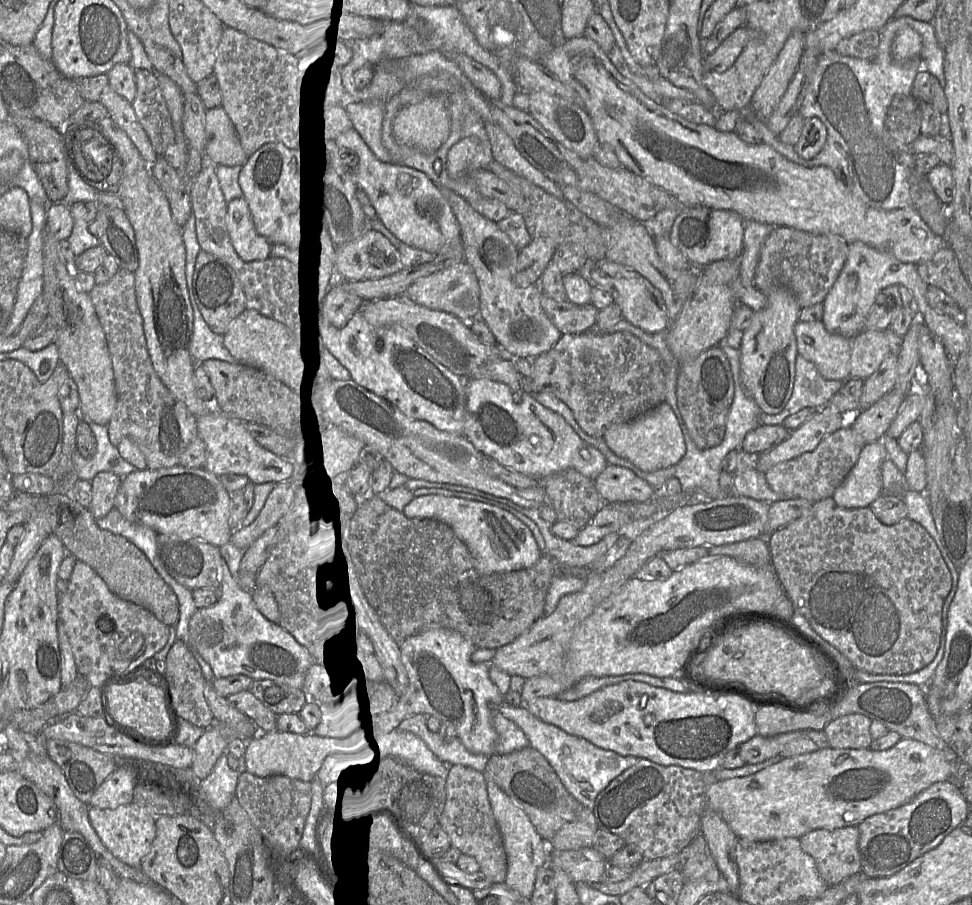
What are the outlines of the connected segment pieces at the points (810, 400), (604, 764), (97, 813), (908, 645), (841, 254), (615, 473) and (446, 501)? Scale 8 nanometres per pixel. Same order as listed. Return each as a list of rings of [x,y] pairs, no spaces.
[[[798,354],[795,363],[795,380],[793,392],[788,403],[786,404],[785,408],[777,414],[761,413],[759,421],[761,424],[765,425],[781,425],[788,415],[796,413],[803,408],[823,407],[829,402],[830,398],[842,387],[843,383],[844,382],[840,380],[827,380],[823,378],[812,362],[808,361],[802,355]]]
[[[503,702],[498,711],[524,732],[530,746],[545,757],[565,789],[588,810],[593,810],[597,796],[614,778],[639,760],[633,756],[621,756],[584,738],[568,734],[554,725],[541,721],[524,706],[515,707]]]
[[[134,802],[115,809],[89,807],[88,816],[102,843],[116,858],[132,867],[140,867],[142,858],[149,852],[155,838],[157,818]]]
[[[832,497],[814,502],[799,518],[784,525],[766,538],[774,571],[791,600],[795,612],[803,615],[811,627],[829,644],[836,648],[858,670],[871,674],[904,675],[926,667],[935,658],[942,633],[942,608],[952,587],[952,576],[943,556],[931,535],[919,523],[906,518],[894,525],[883,524],[871,507],[845,509],[839,507]]]
[[[784,226],[773,227],[762,244],[753,286],[764,294],[776,286],[785,286],[793,292],[801,308],[823,303],[846,262],[850,244],[839,235],[815,234]]]
[[[611,464],[593,483],[604,503],[648,502],[655,494],[652,486],[631,470]]]
[[[453,497],[414,498],[404,515],[409,519],[433,519],[447,524],[468,548],[475,569],[482,575],[532,567],[542,556],[529,528],[512,514],[497,507]]]

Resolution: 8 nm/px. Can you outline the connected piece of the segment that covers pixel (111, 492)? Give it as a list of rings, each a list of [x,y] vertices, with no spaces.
[[[99,472],[91,481],[92,500],[89,511],[95,520],[106,516],[114,507],[121,478],[112,472]]]

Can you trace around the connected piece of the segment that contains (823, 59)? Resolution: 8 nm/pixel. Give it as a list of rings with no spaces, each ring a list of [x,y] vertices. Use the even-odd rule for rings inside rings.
[[[891,18],[880,30],[880,41],[878,45],[878,50],[877,54],[875,57],[871,59],[862,59],[858,57],[852,57],[852,56],[845,56],[836,53],[835,51],[826,51],[824,52],[818,60],[818,64],[816,66],[816,69],[813,73],[812,76],[812,81],[811,84],[808,87],[808,91],[806,93],[806,96],[803,100],[802,105],[800,106],[799,113],[805,118],[811,118],[813,116],[816,116],[820,118],[824,124],[827,127],[827,140],[822,148],[822,150],[812,159],[810,160],[804,160],[802,159],[795,151],[794,146],[784,144],[783,142],[780,141],[779,137],[772,133],[769,128],[767,127],[765,121],[763,119],[751,119],[751,121],[754,123],[754,126],[757,127],[757,130],[759,131],[762,141],[761,143],[765,143],[769,146],[771,146],[773,149],[775,149],[778,153],[783,155],[786,159],[788,159],[791,162],[794,162],[796,164],[799,164],[804,167],[815,167],[815,166],[827,166],[832,171],[835,173],[835,175],[846,185],[846,187],[849,189],[849,191],[856,196],[858,199],[860,199],[863,203],[866,205],[873,207],[873,208],[878,208],[882,210],[895,210],[895,209],[902,209],[905,207],[914,207],[914,202],[911,196],[910,192],[910,178],[912,176],[912,173],[916,167],[916,155],[911,151],[909,146],[899,146],[889,135],[886,125],[885,125],[885,119],[886,119],[886,114],[888,111],[888,108],[894,98],[897,94],[912,94],[912,89],[913,89],[913,83],[915,80],[915,77],[919,71],[922,70],[922,58],[917,57],[912,60],[906,61],[906,62],[897,62],[894,61],[892,56],[891,56],[891,45],[893,42],[893,39],[895,36],[887,36],[887,35],[882,35],[882,32],[884,28],[886,28],[886,25],[893,20]]]

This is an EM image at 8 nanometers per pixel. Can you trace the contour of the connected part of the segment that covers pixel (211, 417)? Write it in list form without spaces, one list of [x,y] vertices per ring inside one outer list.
[[[211,409],[197,417],[198,436],[206,447],[203,469],[219,477],[223,474],[246,476],[252,484],[288,482],[292,476],[291,462],[261,447],[246,426],[222,412]]]

